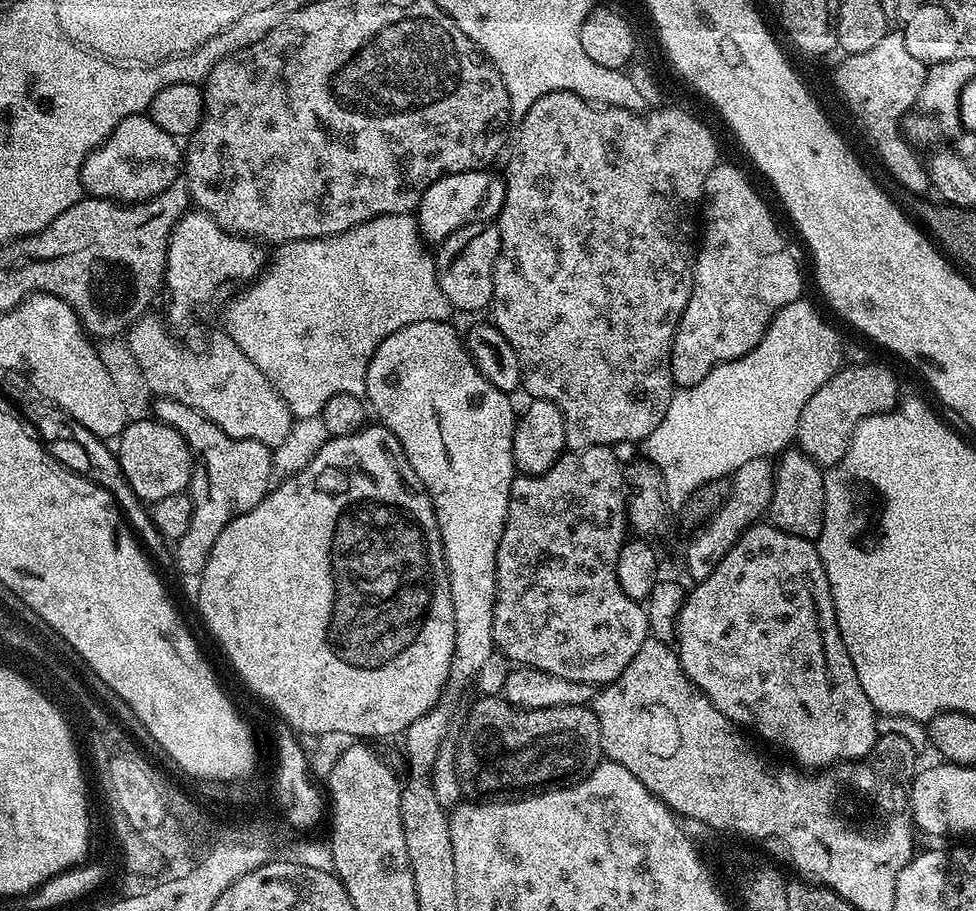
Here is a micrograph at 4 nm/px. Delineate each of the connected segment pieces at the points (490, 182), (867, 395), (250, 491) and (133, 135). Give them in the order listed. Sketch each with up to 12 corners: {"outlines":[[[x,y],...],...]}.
{"outlines":[[[496,170],[443,176],[424,191],[418,223],[439,242],[499,217]],[[841,367],[802,406],[795,443],[821,468],[891,412],[895,374]],[[161,396],[192,449],[192,517],[174,568],[196,578],[218,534],[268,495],[273,449]],[[146,114],[122,118],[80,171],[92,198],[139,204],[182,172]]]}

